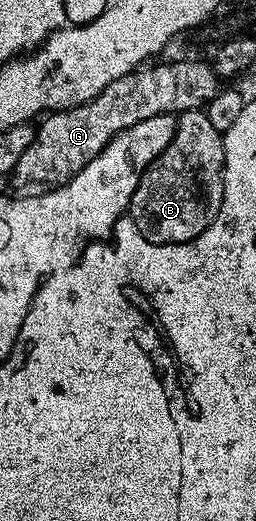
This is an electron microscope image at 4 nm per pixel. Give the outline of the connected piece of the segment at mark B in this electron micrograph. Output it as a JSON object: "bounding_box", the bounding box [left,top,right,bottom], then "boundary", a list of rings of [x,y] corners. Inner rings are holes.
{"bounding_box":[129,110,225,245],"boundary":[[[190,110],[178,115],[175,123],[175,135],[161,156],[153,160],[153,164],[147,167],[137,184],[137,192],[133,192],[129,207],[129,217],[133,220],[136,231],[142,234],[148,242],[157,245],[170,242],[188,242],[209,224],[217,216],[217,212],[223,203],[223,165],[225,164],[225,152],[223,151],[223,134],[213,124],[209,124],[209,116],[203,110]]]}

